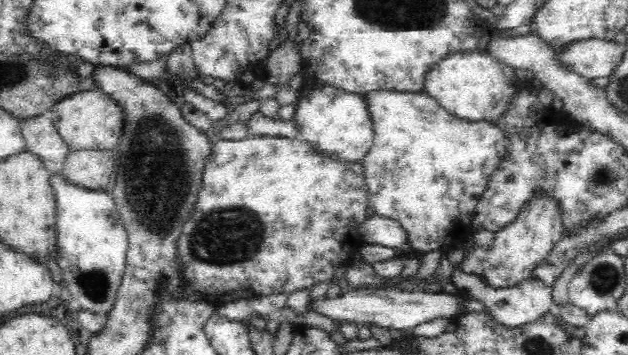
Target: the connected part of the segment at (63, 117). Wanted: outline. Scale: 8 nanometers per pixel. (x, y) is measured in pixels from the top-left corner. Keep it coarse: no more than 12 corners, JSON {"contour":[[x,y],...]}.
{"contour":[[100,89],[51,107],[71,152],[115,150],[124,113]]}

